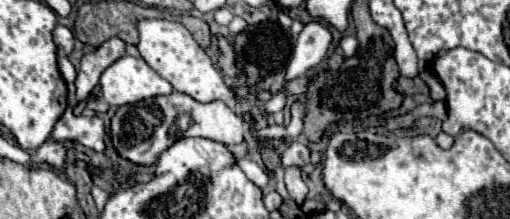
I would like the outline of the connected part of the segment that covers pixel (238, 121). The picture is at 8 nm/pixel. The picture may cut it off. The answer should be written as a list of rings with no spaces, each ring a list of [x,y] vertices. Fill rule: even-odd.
[[[170,93],[164,97],[144,99],[132,105],[122,105],[110,119],[110,139],[118,155],[130,163],[150,167],[158,157],[182,137],[204,137],[224,145],[238,145],[244,141],[244,121],[226,103],[198,103],[184,93]]]

